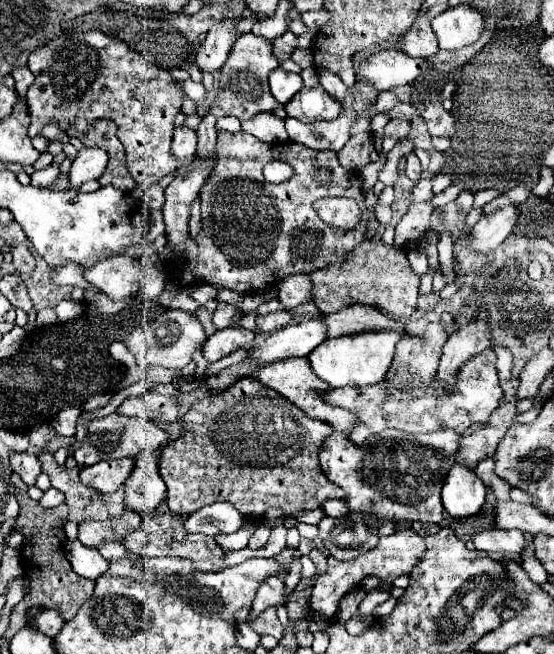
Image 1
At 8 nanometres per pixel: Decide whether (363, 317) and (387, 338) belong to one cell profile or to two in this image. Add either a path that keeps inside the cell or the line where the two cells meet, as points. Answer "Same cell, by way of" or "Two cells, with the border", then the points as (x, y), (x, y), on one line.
Two cells, with the border (328, 337), (336, 338), (345, 336), (345, 334), (359, 333), (363, 330), (404, 328)

